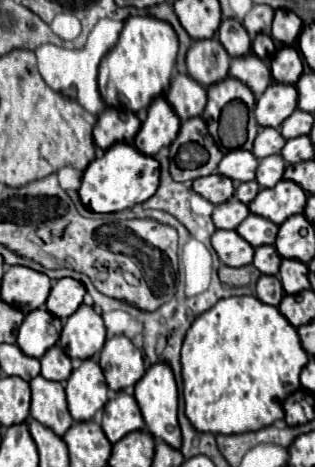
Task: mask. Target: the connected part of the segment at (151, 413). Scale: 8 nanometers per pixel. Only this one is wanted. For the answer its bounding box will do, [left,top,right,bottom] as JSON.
[135,364,181,448]

